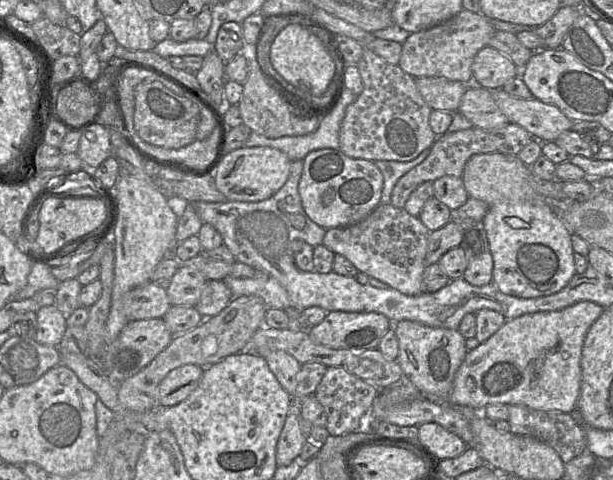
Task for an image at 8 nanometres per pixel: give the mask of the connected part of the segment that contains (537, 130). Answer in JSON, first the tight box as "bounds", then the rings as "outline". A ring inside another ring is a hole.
{"bounds":[491,89,573,143],"outline":[[[491,89],[492,97],[510,123],[527,130],[541,143],[554,142],[564,131],[571,129],[573,121],[552,104],[536,98],[522,99],[502,89]]]}

